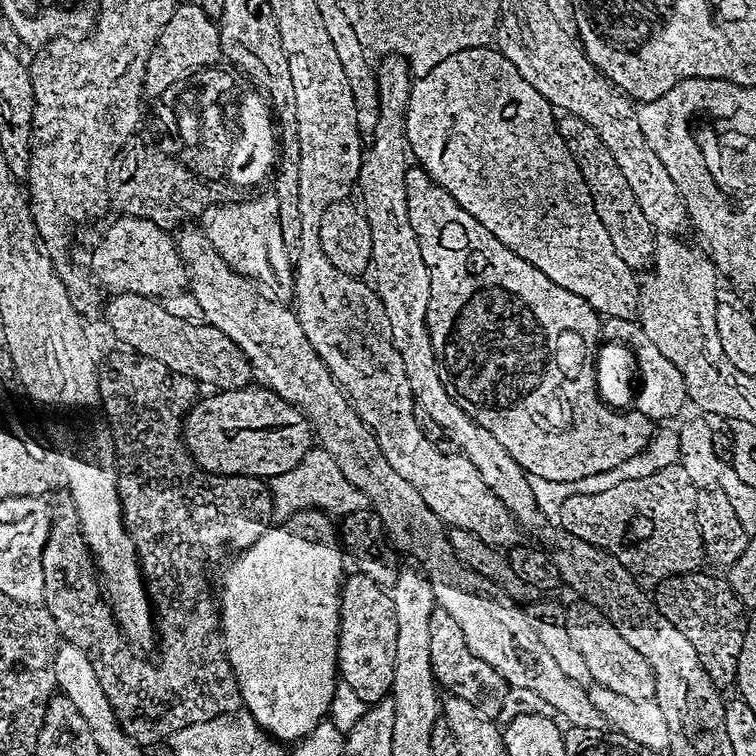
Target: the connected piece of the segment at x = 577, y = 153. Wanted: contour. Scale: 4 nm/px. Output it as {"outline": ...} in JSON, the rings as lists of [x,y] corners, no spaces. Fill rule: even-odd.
{"outline":[[[573,114],[574,116],[561,115],[558,120],[558,127],[582,178],[586,182],[586,190],[590,190],[590,198],[594,202],[594,208],[600,214],[606,214],[608,224],[614,228],[620,228],[628,224],[628,216],[641,216],[642,206],[634,198],[634,190],[630,190],[629,182],[626,182],[620,171],[617,171],[617,165],[614,162],[613,155],[610,154],[609,146],[598,136],[598,131],[594,126],[588,124],[584,116]],[[609,210],[615,212],[610,216]]]}

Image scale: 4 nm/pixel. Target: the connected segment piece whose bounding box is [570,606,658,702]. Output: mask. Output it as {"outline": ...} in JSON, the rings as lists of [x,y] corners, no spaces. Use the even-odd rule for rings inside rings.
{"outline":[[[585,607],[585,612],[580,612],[576,617],[571,617],[573,626],[574,644],[577,646],[577,652],[580,655],[580,661],[583,669],[587,672],[592,684],[601,684],[606,686],[606,690],[621,696],[623,699],[639,702],[651,701],[652,695],[656,696],[658,692],[658,676],[651,666],[614,630],[612,623],[603,616],[597,608]]]}

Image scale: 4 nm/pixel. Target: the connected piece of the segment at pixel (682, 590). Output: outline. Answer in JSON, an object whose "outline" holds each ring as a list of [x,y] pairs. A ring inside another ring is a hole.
{"outline":[[[689,570],[679,574],[669,575],[661,579],[659,588],[654,592],[654,603],[658,606],[661,614],[678,630],[682,630],[682,635],[698,650],[698,658],[706,670],[706,674],[717,688],[727,690],[728,687],[737,683],[739,674],[739,658],[742,654],[742,642],[744,641],[744,629],[748,627],[748,616],[746,606],[740,600],[740,595],[729,586],[727,579],[711,576],[708,572],[695,572]]]}

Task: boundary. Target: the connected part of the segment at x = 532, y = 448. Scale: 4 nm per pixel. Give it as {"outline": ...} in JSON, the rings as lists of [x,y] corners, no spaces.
{"outline":[[[412,166],[407,174],[408,209],[411,212],[411,222],[415,233],[420,236],[422,258],[426,258],[426,266],[430,270],[430,306],[428,319],[433,333],[444,335],[442,344],[443,371],[454,389],[455,395],[470,409],[472,418],[477,420],[520,464],[529,477],[545,479],[549,483],[569,483],[576,486],[602,476],[614,469],[626,465],[635,455],[639,455],[651,440],[659,424],[651,410],[640,407],[635,398],[628,398],[617,402],[609,402],[596,389],[591,375],[590,359],[593,345],[590,341],[601,331],[601,317],[582,299],[578,293],[571,292],[558,282],[554,282],[523,260],[513,248],[507,248],[494,233],[486,230],[486,226],[476,216],[471,216],[465,205],[459,204],[455,198],[444,189],[441,184],[432,181],[431,176],[420,166]]]}

